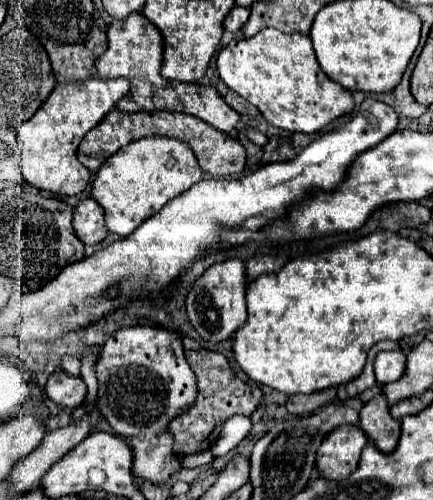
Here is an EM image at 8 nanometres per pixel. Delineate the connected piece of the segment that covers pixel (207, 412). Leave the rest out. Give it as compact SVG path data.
M217 351L209 353L209 355L199 353L197 359L191 361L191 369L195 371L199 393L197 393L197 399L195 399L193 407L189 409L189 413L183 413L181 417L175 417L175 427L171 427L171 433L175 437L173 447L175 447L177 455L187 455L187 453L191 455L191 453L211 449L215 445L215 441L219 439L219 433L221 433L227 419L231 419L233 415L251 417L257 411L257 407L261 405L261 399L263 399L263 391L255 385L249 385L249 383L241 381L233 373L227 357L223 357Z

